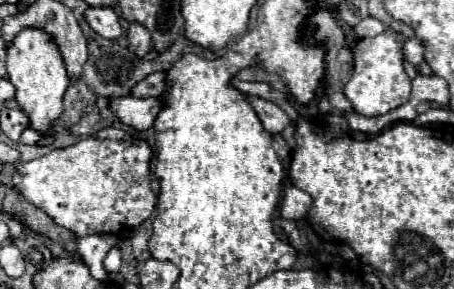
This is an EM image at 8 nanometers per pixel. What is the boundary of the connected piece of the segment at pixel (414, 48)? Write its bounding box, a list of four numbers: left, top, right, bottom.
[403,38,423,66]

